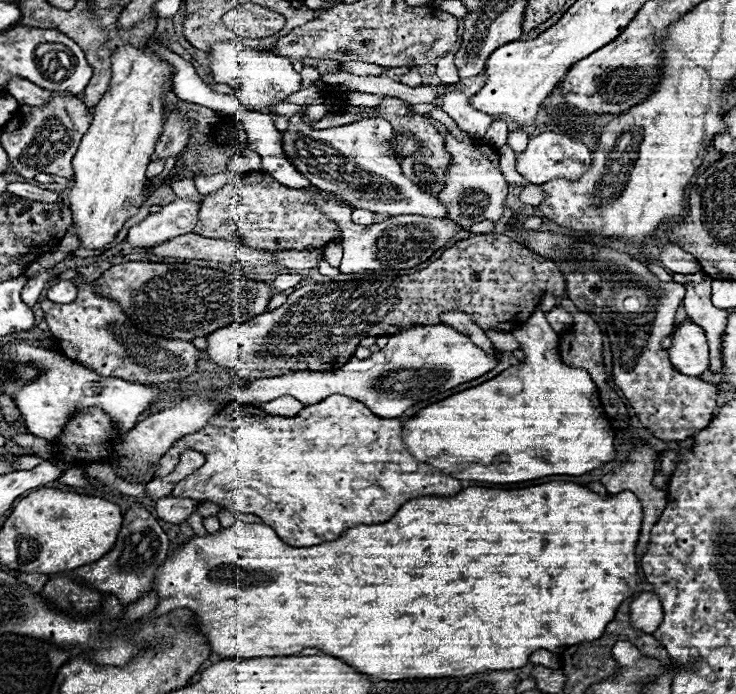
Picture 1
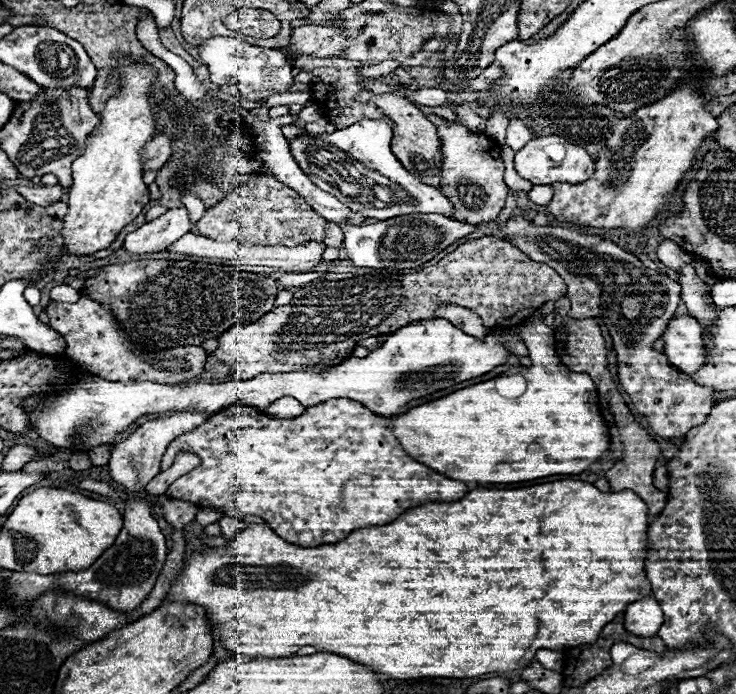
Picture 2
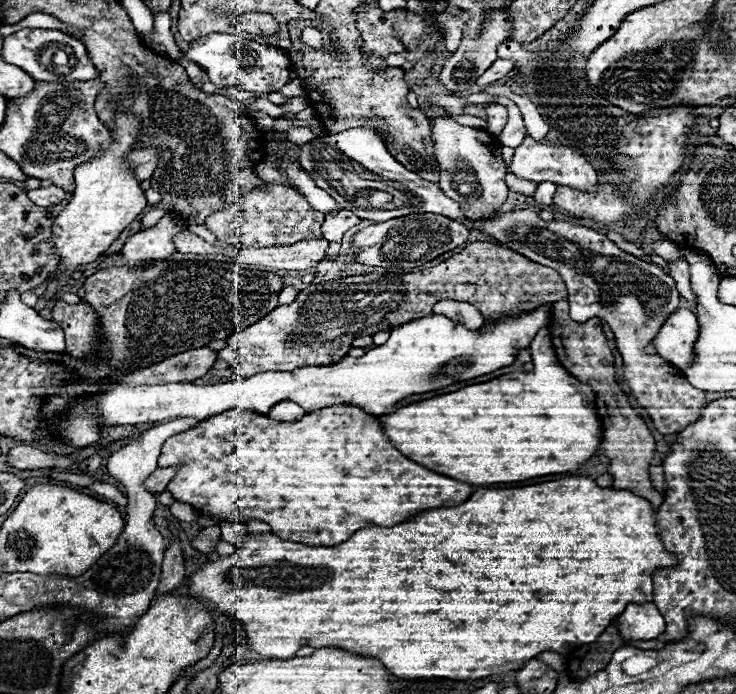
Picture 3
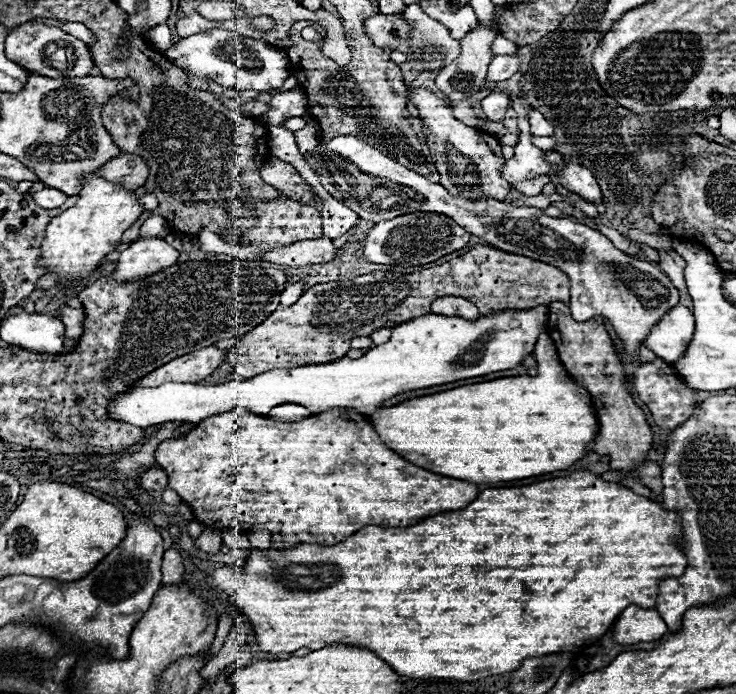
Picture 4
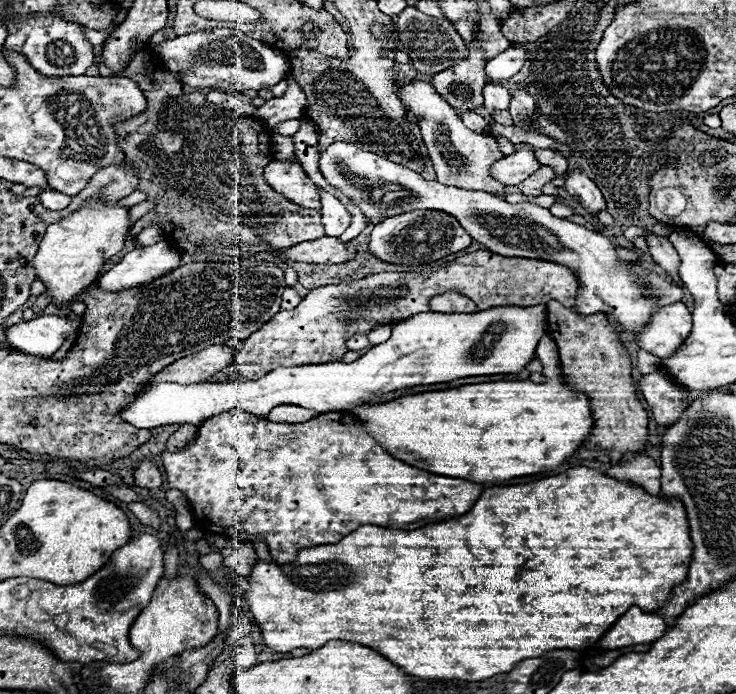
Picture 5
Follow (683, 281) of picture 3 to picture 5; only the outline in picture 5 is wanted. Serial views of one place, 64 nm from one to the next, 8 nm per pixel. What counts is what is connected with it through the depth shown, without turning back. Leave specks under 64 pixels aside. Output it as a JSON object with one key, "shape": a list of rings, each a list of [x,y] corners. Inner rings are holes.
{"shape":[[[650,234],[650,236],[648,236],[648,246],[650,246],[652,258],[656,260],[656,264],[658,264],[662,270],[666,270],[666,274],[672,276],[672,280],[680,280],[680,276],[678,276],[680,256],[676,254],[676,250],[674,250],[674,246],[668,242],[668,238]]]}

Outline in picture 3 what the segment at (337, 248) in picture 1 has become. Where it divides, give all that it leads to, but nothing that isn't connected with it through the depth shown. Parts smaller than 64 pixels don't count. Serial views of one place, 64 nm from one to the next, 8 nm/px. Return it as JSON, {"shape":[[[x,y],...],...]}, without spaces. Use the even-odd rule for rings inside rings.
{"shape":[[[340,210],[334,216],[326,216],[324,224],[322,224],[322,232],[324,238],[328,242],[341,242],[342,237],[352,226],[356,226],[360,222],[360,218],[350,210]]]}

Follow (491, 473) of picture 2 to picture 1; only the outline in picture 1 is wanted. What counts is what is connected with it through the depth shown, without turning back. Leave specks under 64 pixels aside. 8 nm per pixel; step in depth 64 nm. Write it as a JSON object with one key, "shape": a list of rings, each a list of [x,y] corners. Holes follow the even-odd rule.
{"shape":[[[540,306],[532,312],[532,316],[520,326],[516,328],[514,332],[514,338],[520,342],[522,348],[526,348],[526,360],[518,362],[516,366],[510,366],[508,370],[504,370],[502,374],[480,384],[480,386],[474,386],[470,390],[464,390],[464,392],[458,392],[442,402],[436,402],[424,410],[420,410],[414,418],[406,420],[404,422],[404,444],[408,448],[408,452],[420,460],[420,462],[426,462],[426,464],[432,464],[434,468],[442,470],[444,474],[452,474],[452,478],[458,478],[458,480],[480,480],[480,482],[492,482],[492,484],[516,484],[516,482],[528,482],[528,480],[536,480],[536,478],[544,478],[544,476],[554,476],[554,474],[566,474],[566,476],[582,476],[590,470],[596,470],[600,468],[602,464],[606,462],[612,462],[616,458],[616,446],[614,446],[614,430],[610,426],[610,422],[606,420],[604,416],[604,408],[602,408],[602,402],[600,402],[600,396],[596,392],[596,398],[594,398],[594,382],[590,378],[590,374],[586,370],[580,370],[580,368],[572,368],[572,366],[566,366],[558,354],[558,334],[550,328],[550,324],[546,322],[546,314],[540,310]]]}

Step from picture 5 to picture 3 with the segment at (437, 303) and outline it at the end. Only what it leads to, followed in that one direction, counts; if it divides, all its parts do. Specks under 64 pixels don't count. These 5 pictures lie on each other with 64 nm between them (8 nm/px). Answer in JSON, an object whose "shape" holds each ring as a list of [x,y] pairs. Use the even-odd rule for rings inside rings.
{"shape":[[[440,300],[440,302],[434,306],[434,314],[442,314],[442,316],[454,320],[454,322],[460,322],[460,324],[464,324],[468,330],[476,330],[476,328],[480,328],[480,324],[484,324],[482,314],[480,314],[472,304],[466,304],[466,302]]]}

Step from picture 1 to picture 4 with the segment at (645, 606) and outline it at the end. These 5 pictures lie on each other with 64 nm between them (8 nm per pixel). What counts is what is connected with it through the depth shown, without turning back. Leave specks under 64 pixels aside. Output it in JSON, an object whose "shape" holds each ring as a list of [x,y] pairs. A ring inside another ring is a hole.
{"shape":[[[630,604],[614,622],[614,642],[636,644],[660,640],[668,632],[664,620],[654,608],[640,608]]]}

